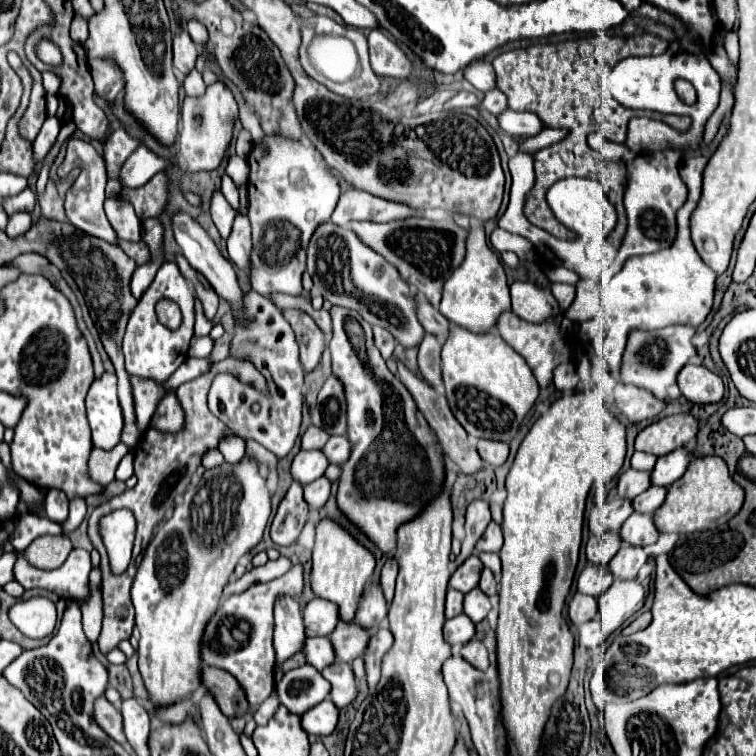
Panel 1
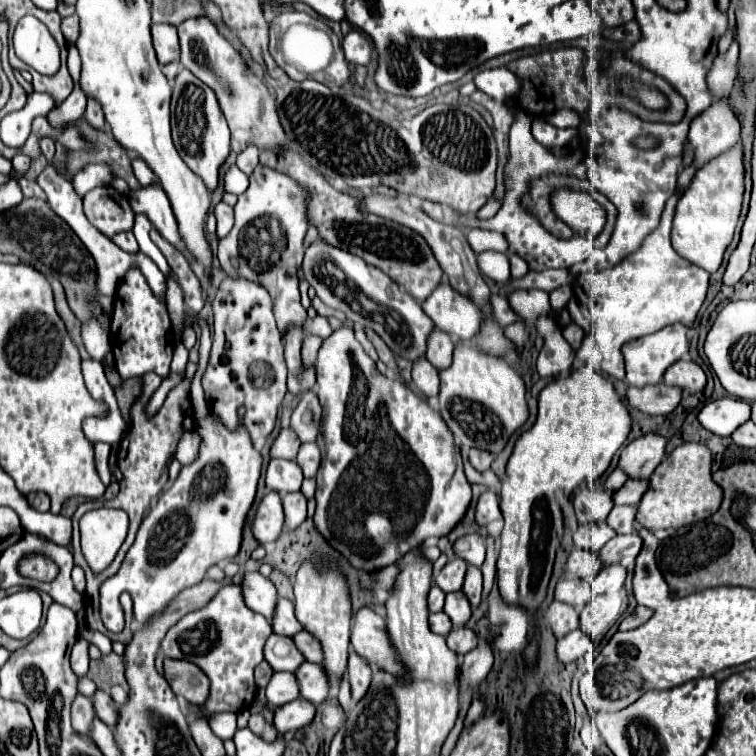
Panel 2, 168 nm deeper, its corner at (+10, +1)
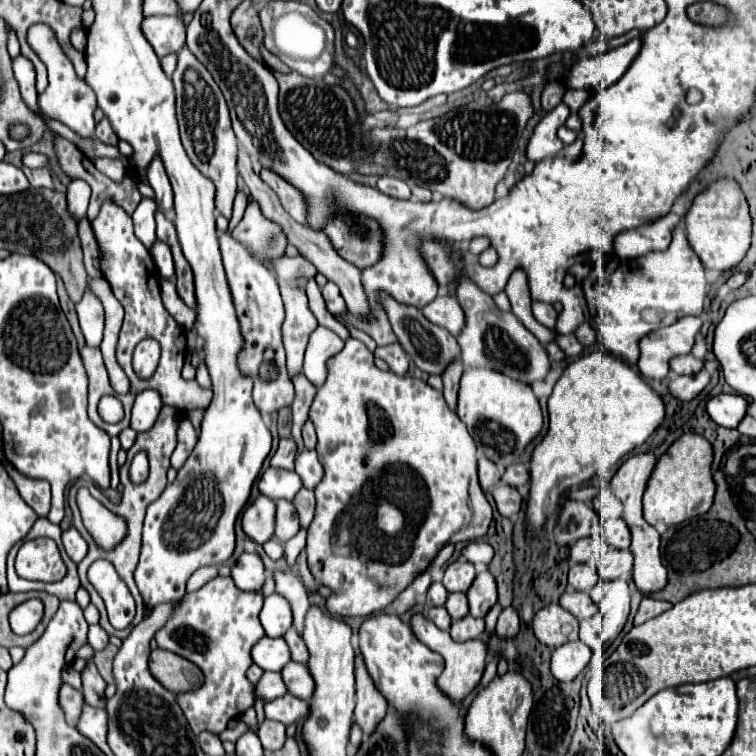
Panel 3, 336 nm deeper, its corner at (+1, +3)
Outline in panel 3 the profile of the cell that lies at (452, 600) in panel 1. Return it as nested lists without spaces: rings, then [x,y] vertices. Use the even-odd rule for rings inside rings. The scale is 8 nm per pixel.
[[[432,583],[428,589],[428,599],[426,599],[426,607],[438,607],[444,605],[448,597],[448,591],[444,589],[442,583]]]

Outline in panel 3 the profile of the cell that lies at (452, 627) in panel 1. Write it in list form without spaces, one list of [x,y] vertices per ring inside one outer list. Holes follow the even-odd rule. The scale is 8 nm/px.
[[[432,607],[432,609],[428,609],[428,619],[436,627],[440,627],[444,631],[448,631],[450,629],[450,623],[452,623],[452,619],[450,619],[450,615],[448,615],[448,611],[444,607]]]

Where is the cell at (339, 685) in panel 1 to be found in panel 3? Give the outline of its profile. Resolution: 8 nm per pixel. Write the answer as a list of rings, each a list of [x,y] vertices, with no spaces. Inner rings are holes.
[[[290,661],[286,667],[282,667],[282,681],[286,681],[286,689],[304,701],[310,701],[312,693],[314,693],[314,679],[308,673],[308,667],[302,663],[294,663]]]

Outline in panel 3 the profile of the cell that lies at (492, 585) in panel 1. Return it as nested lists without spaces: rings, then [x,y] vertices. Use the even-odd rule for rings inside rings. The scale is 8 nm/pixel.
[[[484,571],[476,575],[474,585],[466,591],[468,597],[468,613],[472,617],[486,617],[486,613],[496,605],[496,581],[494,577]]]

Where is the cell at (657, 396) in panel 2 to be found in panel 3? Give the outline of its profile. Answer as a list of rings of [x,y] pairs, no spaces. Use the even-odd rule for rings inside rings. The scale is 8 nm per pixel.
[[[702,369],[700,373],[690,375],[690,377],[674,377],[668,387],[676,399],[692,401],[708,383],[710,383],[710,373],[706,369]]]

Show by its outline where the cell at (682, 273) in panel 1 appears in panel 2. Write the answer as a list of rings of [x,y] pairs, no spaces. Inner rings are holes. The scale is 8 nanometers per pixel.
[[[675,193],[665,203],[659,227],[645,239],[639,251],[629,255],[619,265],[599,271],[595,281],[585,285],[589,295],[589,317],[593,321],[591,333],[595,335],[597,347],[603,355],[601,371],[613,379],[625,379],[625,365],[621,355],[623,343],[635,341],[673,323],[691,325],[705,301],[709,273],[679,257],[671,247],[671,223],[677,199],[679,197]]]

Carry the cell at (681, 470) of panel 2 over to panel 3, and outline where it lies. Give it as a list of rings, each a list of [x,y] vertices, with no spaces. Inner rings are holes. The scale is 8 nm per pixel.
[[[686,433],[678,437],[664,455],[658,457],[656,467],[648,479],[642,507],[644,519],[650,525],[664,523],[664,525],[678,525],[686,519],[706,513],[712,507],[716,485],[712,481],[712,445],[696,433]]]

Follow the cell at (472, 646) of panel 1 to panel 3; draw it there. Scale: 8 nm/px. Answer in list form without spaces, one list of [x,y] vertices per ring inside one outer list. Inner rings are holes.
[[[466,615],[458,621],[452,621],[450,637],[454,641],[470,641],[470,639],[480,637],[482,631],[484,631],[484,619],[474,619],[474,617]]]

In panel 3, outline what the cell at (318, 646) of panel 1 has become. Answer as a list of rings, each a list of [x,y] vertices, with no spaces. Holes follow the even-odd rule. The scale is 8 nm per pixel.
[[[262,637],[252,649],[252,661],[262,671],[280,671],[290,661],[286,641],[282,637],[278,637],[278,639]]]

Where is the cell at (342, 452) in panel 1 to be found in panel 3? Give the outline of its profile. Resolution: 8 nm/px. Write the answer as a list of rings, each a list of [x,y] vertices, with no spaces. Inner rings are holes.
[[[304,449],[304,451],[296,457],[296,467],[294,467],[294,471],[300,475],[302,485],[304,485],[306,489],[314,489],[314,487],[322,481],[324,467],[320,465],[318,455],[316,455],[314,449],[312,449],[312,451]]]

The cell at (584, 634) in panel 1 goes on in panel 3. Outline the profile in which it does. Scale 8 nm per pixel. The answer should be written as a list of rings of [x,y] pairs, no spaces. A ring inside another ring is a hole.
[[[582,641],[560,645],[558,649],[552,651],[550,671],[556,681],[564,681],[564,683],[574,681],[586,669],[590,657],[592,657],[592,649]]]

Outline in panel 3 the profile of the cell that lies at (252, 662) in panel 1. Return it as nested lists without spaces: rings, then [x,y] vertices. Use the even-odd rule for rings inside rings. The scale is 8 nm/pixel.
[[[214,577],[196,593],[186,593],[174,605],[170,621],[154,635],[158,647],[192,661],[204,673],[204,685],[196,691],[176,693],[178,707],[188,717],[194,735],[202,731],[218,735],[230,719],[238,719],[240,713],[254,705],[254,685],[246,679],[246,669],[252,665],[250,649],[264,637],[258,619],[262,601],[258,593],[240,591],[232,577]]]

